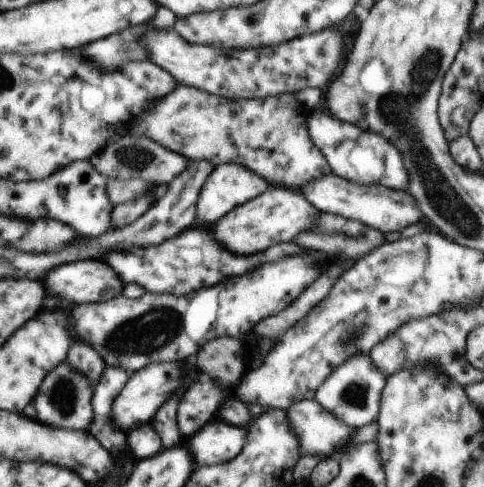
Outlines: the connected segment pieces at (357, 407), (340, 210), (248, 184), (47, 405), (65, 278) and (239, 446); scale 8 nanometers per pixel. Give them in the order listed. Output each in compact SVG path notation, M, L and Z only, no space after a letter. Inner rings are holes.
M367 352L353 354L339 364L315 390L314 398L334 416L343 420L351 429L358 430L377 422L381 394L388 376L374 363Z
M324 176L322 180L318 180L318 184L310 184L310 188L304 190L304 196L318 210L336 212L336 214L346 216L346 218L356 218L356 220L360 220L360 222L364 222L364 224L368 224L368 226L372 226L384 234L400 232L402 228L416 224L424 218L416 200L408 192L394 190L382 185L376 186L375 184L360 188L358 184L348 182L344 178L338 178L338 176Z
M228 163L214 166L212 172L206 177L197 198L197 224L213 225L237 206L261 195L269 186L266 179L258 176L258 173L245 169L242 165Z
M65 362L60 364L54 371L50 371L50 376L46 375L46 388L38 393L38 400L33 400L36 408L35 420L42 424L50 425L54 428L68 428L68 430L86 430L91 426L93 400L92 388L89 380L78 371L72 372L69 364Z
M86 259L53 268L42 281L47 295L56 295L71 303L103 303L122 295L126 284L116 271L104 261Z
M214 419L206 423L190 438L190 452L194 452L194 460L200 466L212 466L232 460L244 450L246 430L238 426L230 426L222 420Z

